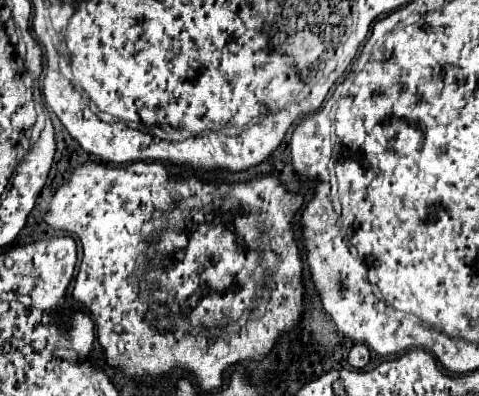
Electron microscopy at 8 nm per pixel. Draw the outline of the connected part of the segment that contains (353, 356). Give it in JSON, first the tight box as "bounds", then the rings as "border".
{"bounds":[349,345,369,369],"border":[[[355,345],[349,351],[349,365],[355,369],[363,369],[369,363],[369,349],[367,345]]]}

